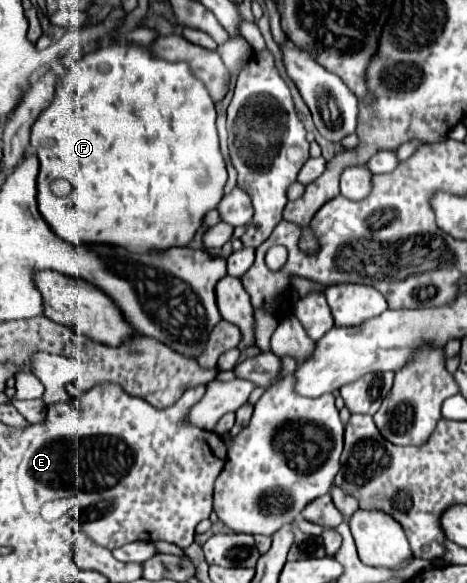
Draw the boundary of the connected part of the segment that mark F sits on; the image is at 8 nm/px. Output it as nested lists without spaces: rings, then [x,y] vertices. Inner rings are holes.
[[[111,42],[91,54],[87,54],[83,60],[75,62],[65,68],[65,82],[61,80],[57,84],[53,102],[49,108],[41,112],[37,122],[31,128],[31,146],[35,148],[35,154],[39,158],[39,176],[37,176],[37,204],[41,210],[41,216],[49,222],[49,228],[61,236],[69,244],[83,244],[83,242],[107,242],[115,246],[129,246],[129,250],[169,250],[169,246],[187,246],[197,230],[203,226],[203,218],[209,210],[217,208],[217,204],[223,198],[223,190],[227,184],[227,168],[225,160],[219,150],[219,138],[215,128],[215,102],[211,100],[205,86],[191,76],[191,70],[185,62],[167,62],[167,60],[153,60],[149,50],[139,44],[127,44],[127,42]],[[53,180],[67,180],[71,184],[71,192],[63,198],[55,196],[51,192]]]

